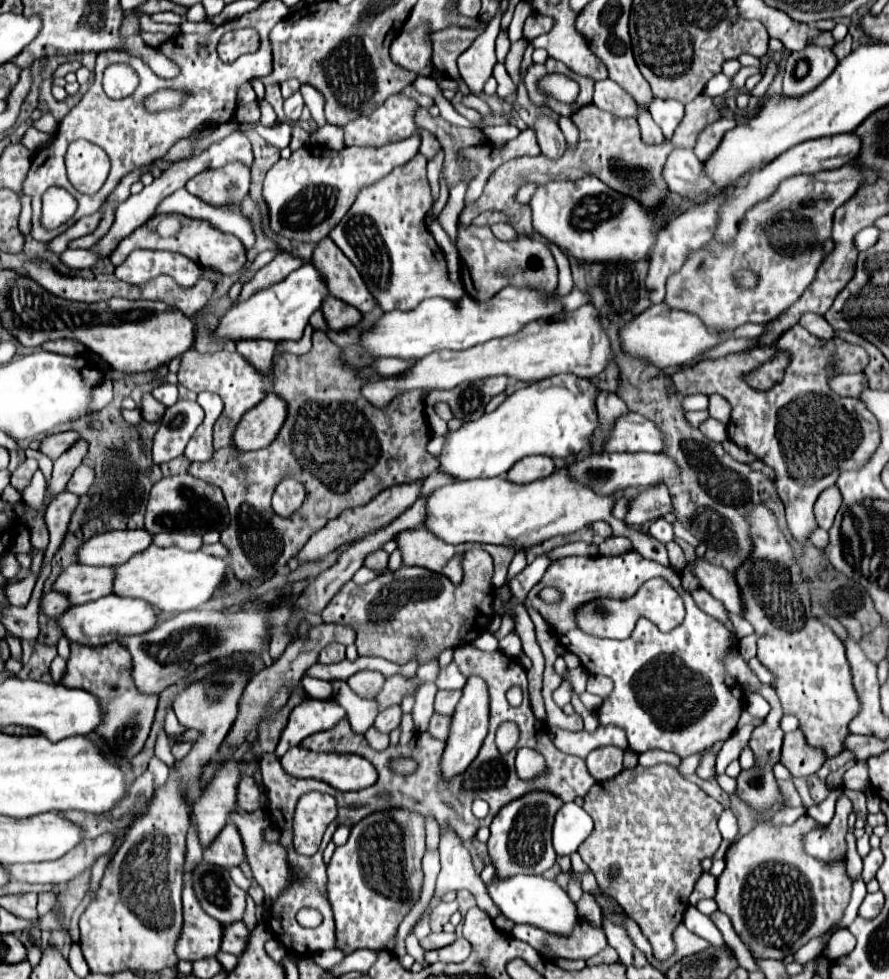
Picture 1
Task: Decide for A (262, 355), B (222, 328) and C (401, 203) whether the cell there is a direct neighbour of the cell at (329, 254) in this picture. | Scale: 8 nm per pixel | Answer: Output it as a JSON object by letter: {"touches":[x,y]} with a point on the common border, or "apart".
{"A":"apart","B":{"touches":[321,276]},"C":{"touches":[355,268]}}

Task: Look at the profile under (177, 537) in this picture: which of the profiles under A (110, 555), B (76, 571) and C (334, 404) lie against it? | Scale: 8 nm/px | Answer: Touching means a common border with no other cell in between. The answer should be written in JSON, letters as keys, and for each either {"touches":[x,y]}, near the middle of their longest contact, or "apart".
{"A":{"touches":[136,552]},"B":{"touches":[112,580]},"C":{"touches":[227,566]}}

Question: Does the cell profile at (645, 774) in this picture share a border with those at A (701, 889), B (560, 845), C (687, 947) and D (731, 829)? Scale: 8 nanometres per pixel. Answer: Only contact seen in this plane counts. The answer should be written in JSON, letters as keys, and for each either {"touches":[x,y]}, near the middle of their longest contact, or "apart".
{"A":{"touches":[693,888]},"B":{"touches":[592,826]},"C":{"touches":[672,936]},"D":{"touches":[718,826]}}

